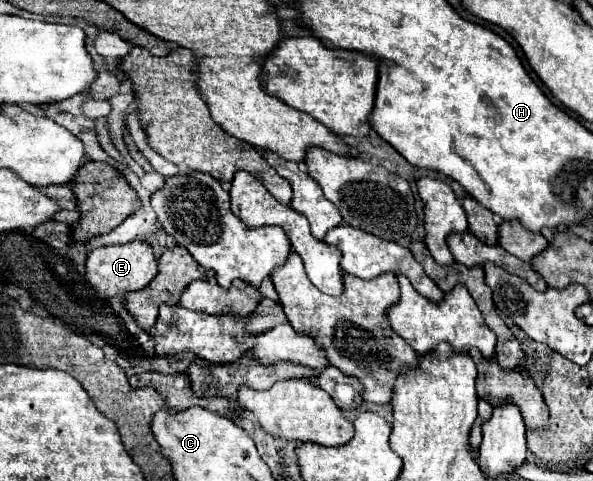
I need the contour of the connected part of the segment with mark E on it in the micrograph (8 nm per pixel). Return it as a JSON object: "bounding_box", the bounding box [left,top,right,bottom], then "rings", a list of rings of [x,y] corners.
{"bounding_box":[86,241,156,297],"rings":[[[130,241],[90,251],[86,261],[86,279],[100,297],[124,297],[130,291],[146,287],[156,277],[156,259],[148,241]]]}

